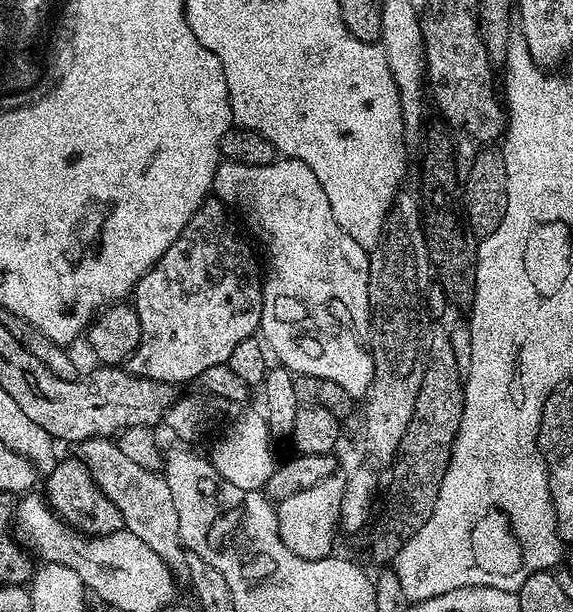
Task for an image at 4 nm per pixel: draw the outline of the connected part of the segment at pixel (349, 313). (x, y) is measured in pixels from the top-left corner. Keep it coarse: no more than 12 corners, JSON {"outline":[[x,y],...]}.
{"outline":[[223,160],[270,252],[260,337],[352,399],[372,383],[370,254],[312,167]]}

